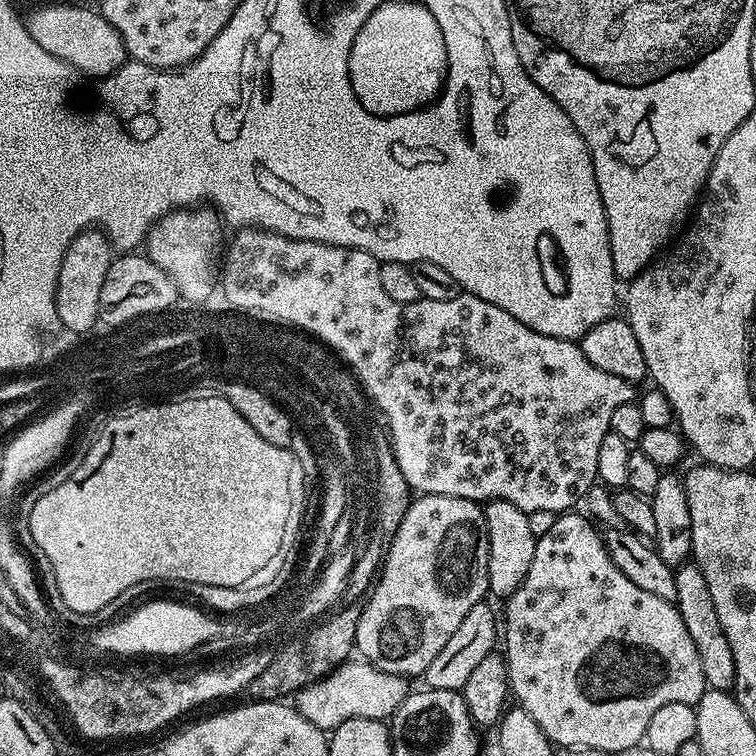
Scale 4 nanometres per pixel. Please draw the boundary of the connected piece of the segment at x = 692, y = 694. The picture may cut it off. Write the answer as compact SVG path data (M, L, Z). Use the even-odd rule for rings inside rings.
M569 510L557 515L550 530L536 538L530 571L526 573L520 589L507 597L505 604L508 605L505 606L504 612L502 608L502 655L508 662L508 687L514 700L516 696L515 703L524 708L526 714L530 714L534 722L538 722L538 726L542 726L546 738L552 741L553 745L561 748L593 748L606 754L619 754L627 748L637 747L643 741L646 726L650 726L650 714L654 714L654 710L667 706L670 702L686 702L695 706L702 698L706 685L698 649L690 639L690 633L687 632L682 622L682 614L678 614L675 603L634 586L634 582L630 582L630 578L626 578L626 574L622 574L618 566L614 566L604 545L603 535L599 531L596 533L596 530L598 531L597 525L587 515Z

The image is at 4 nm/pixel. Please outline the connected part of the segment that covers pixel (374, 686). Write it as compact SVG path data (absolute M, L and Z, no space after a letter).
M352 658L332 672L295 693L294 707L306 722L325 730L335 730L350 718L366 718L370 722L387 721L407 698L409 681L398 674L386 674L360 658Z

